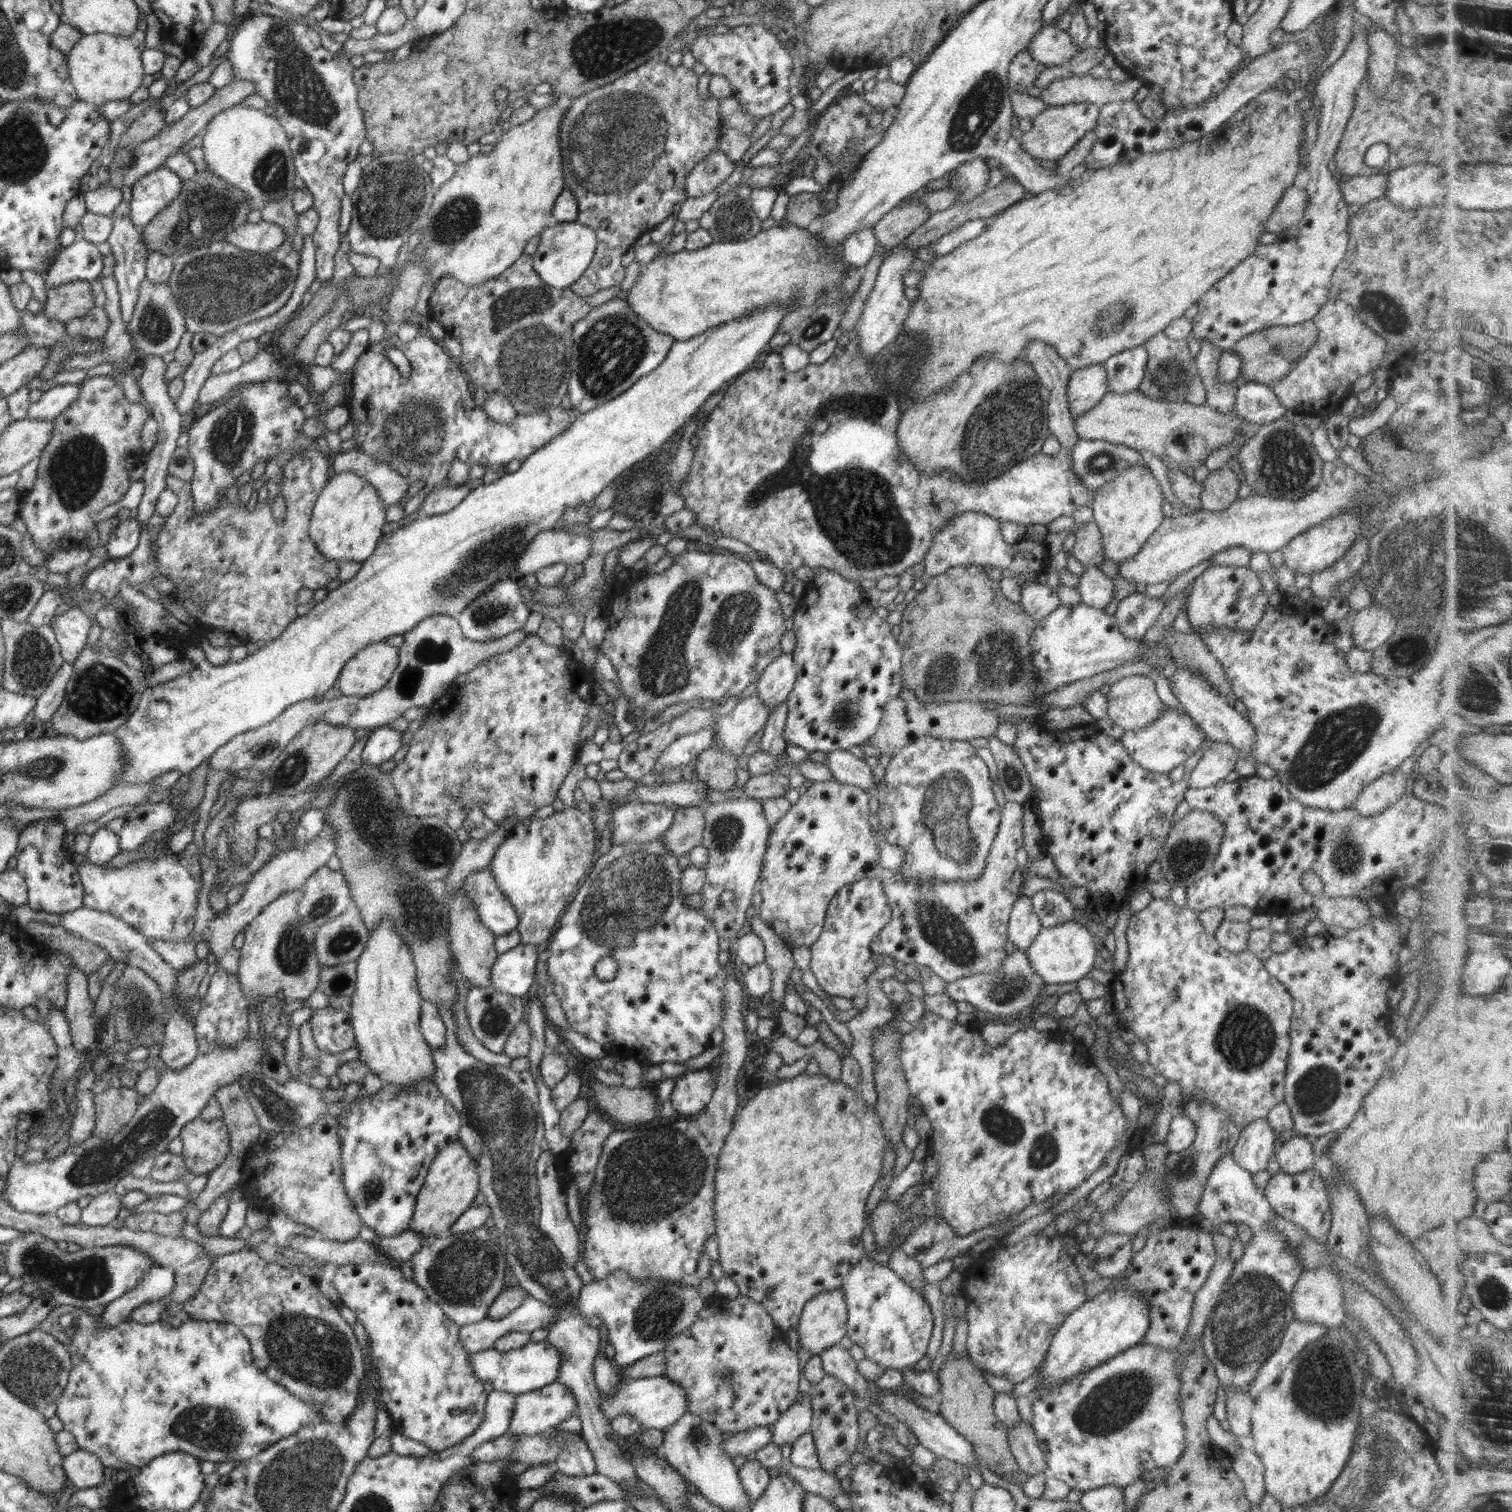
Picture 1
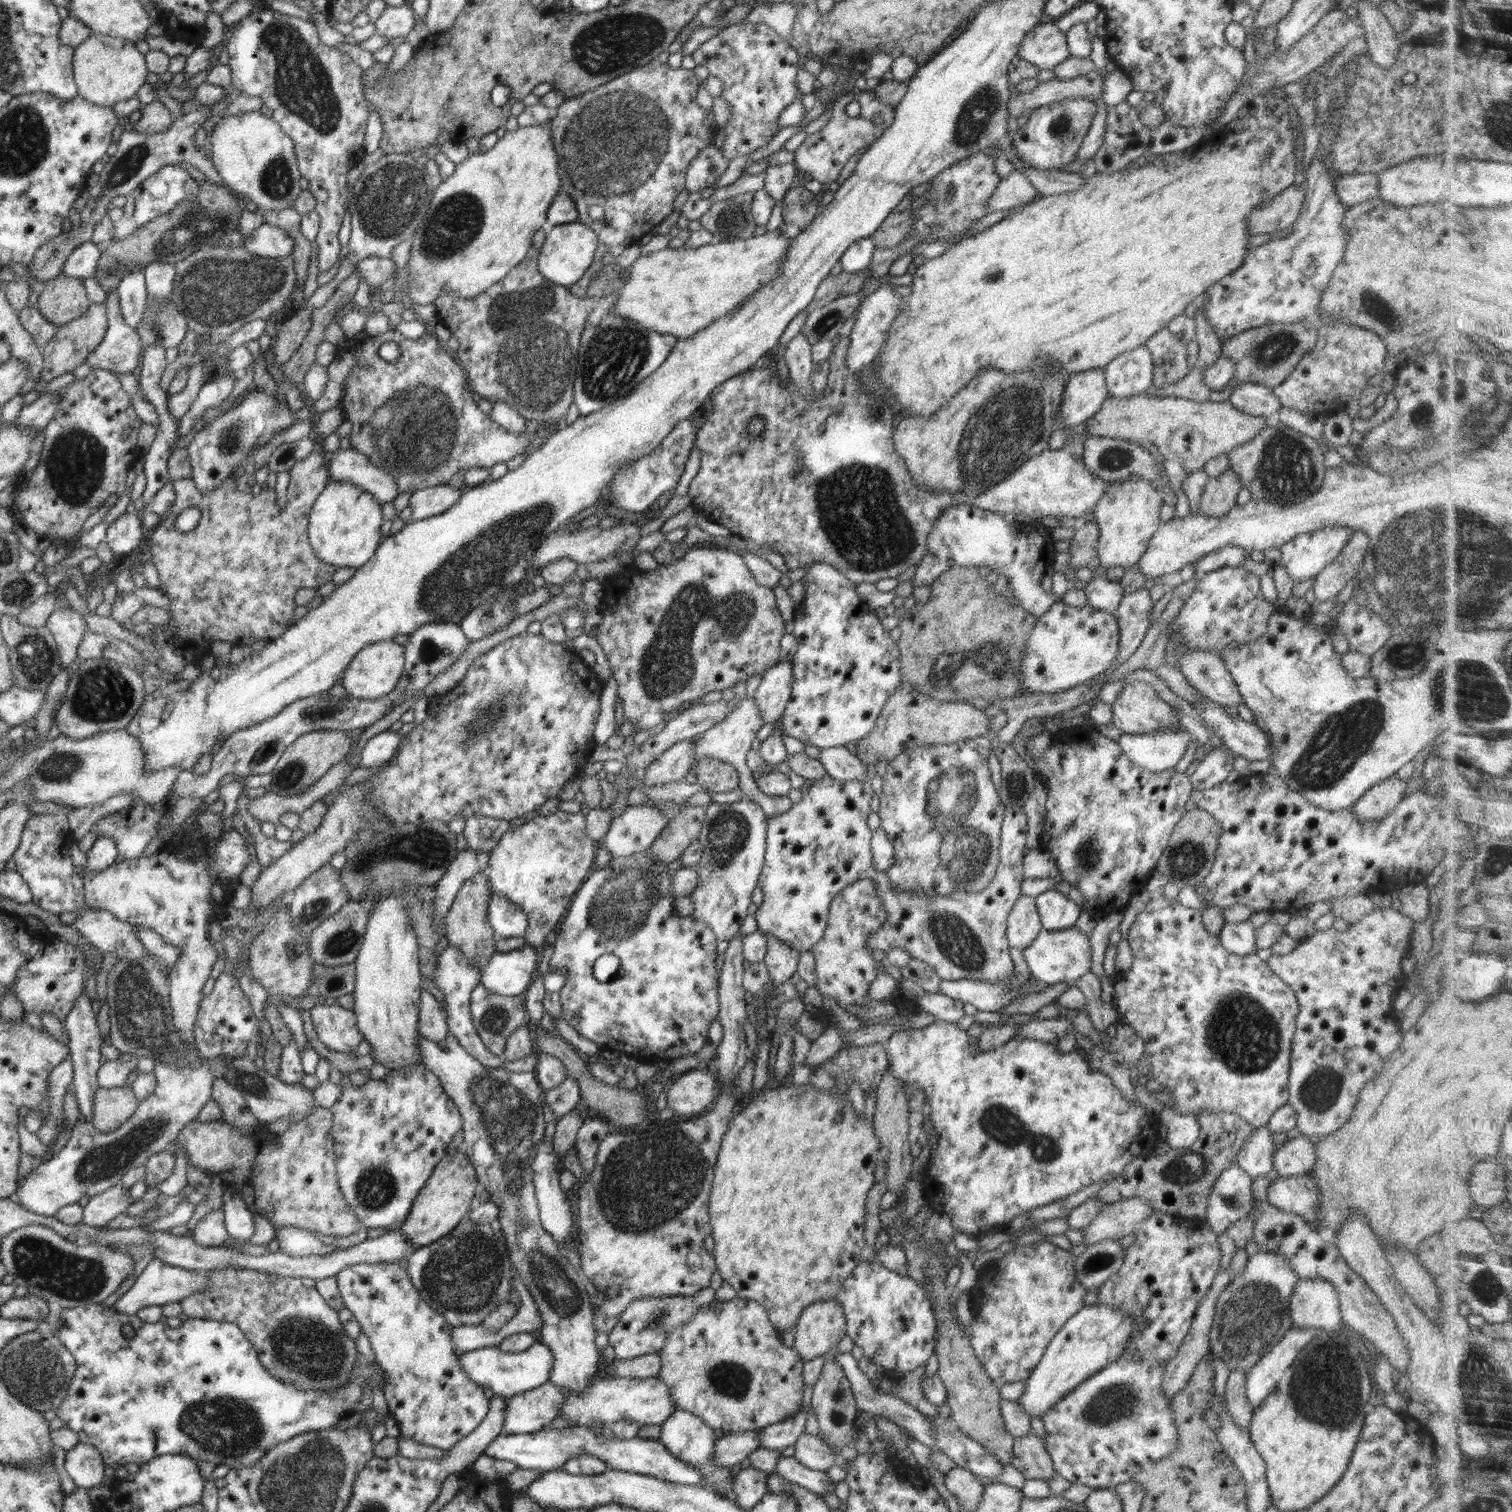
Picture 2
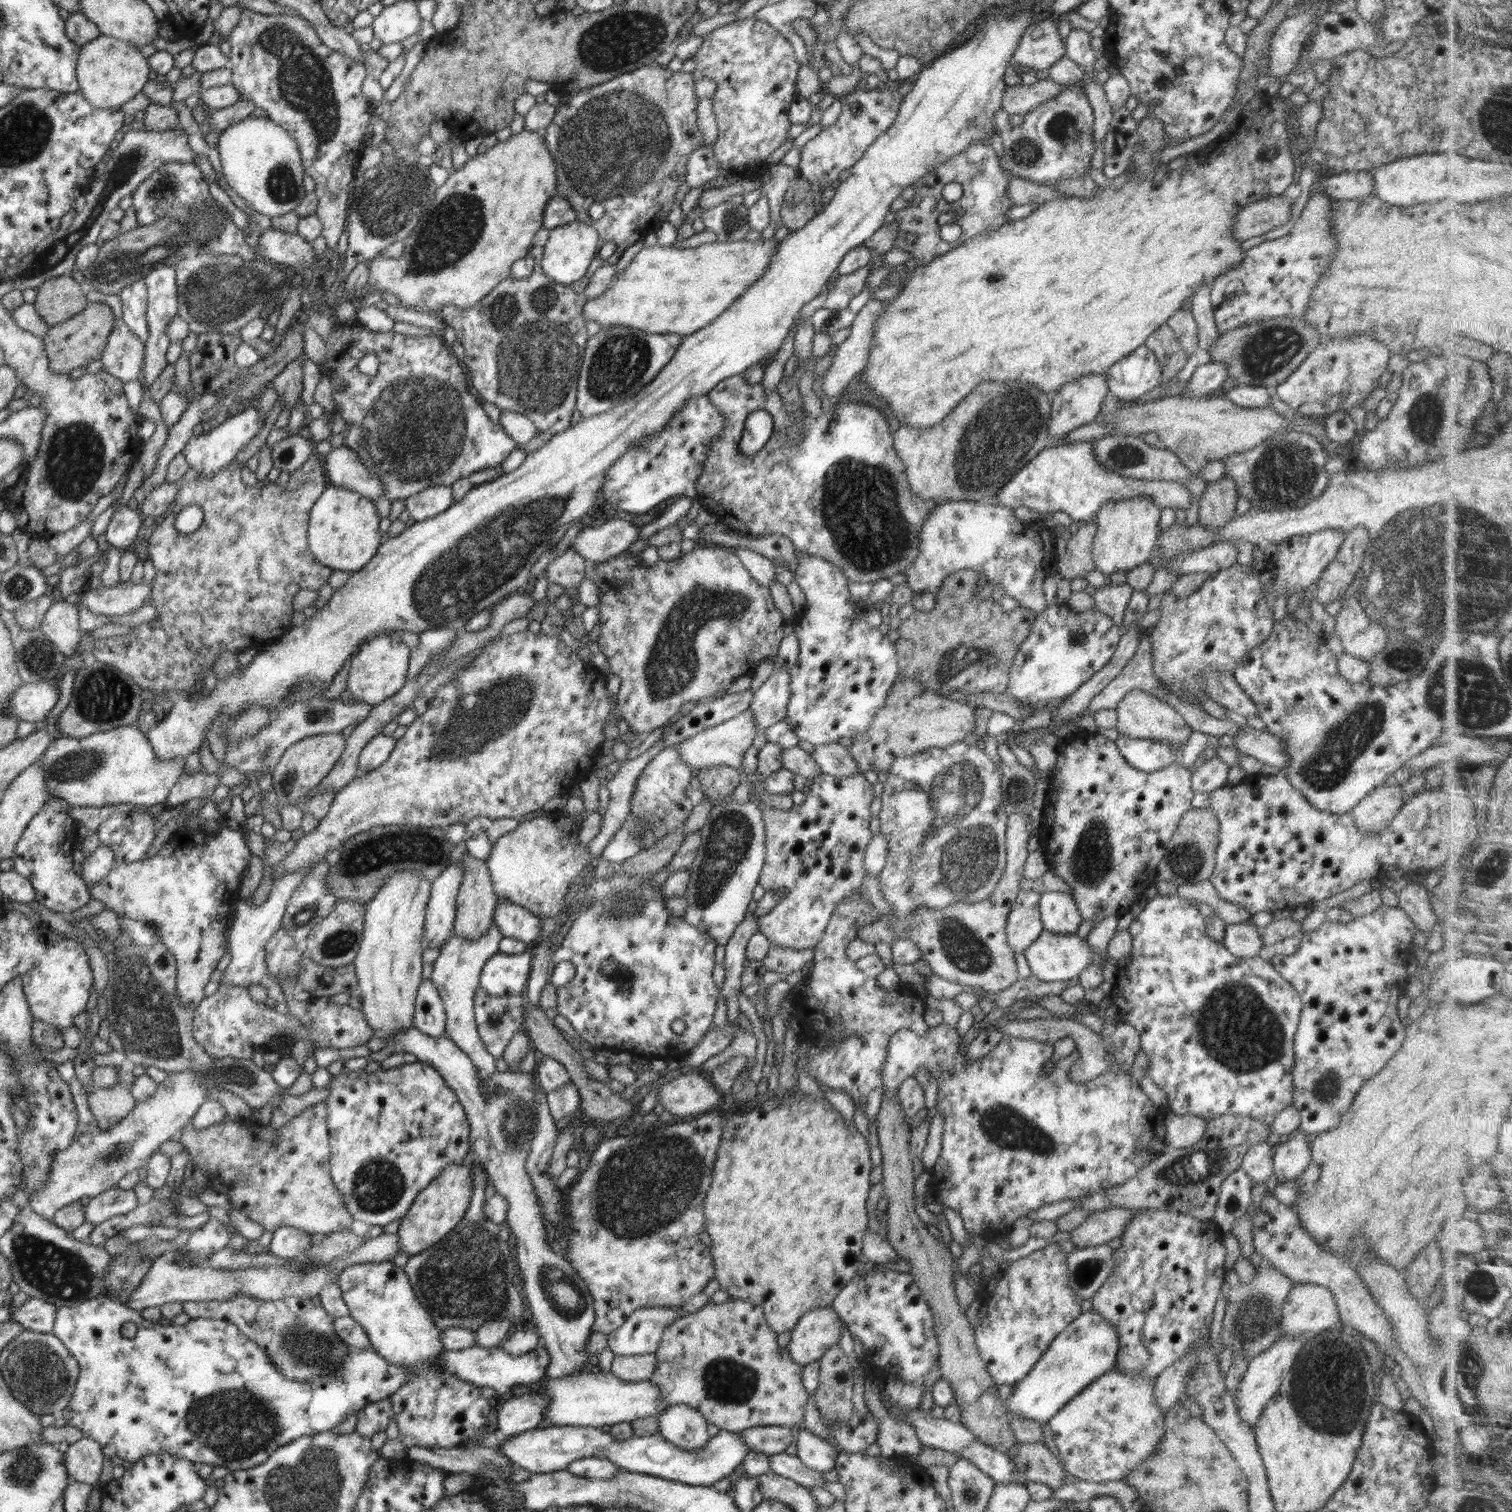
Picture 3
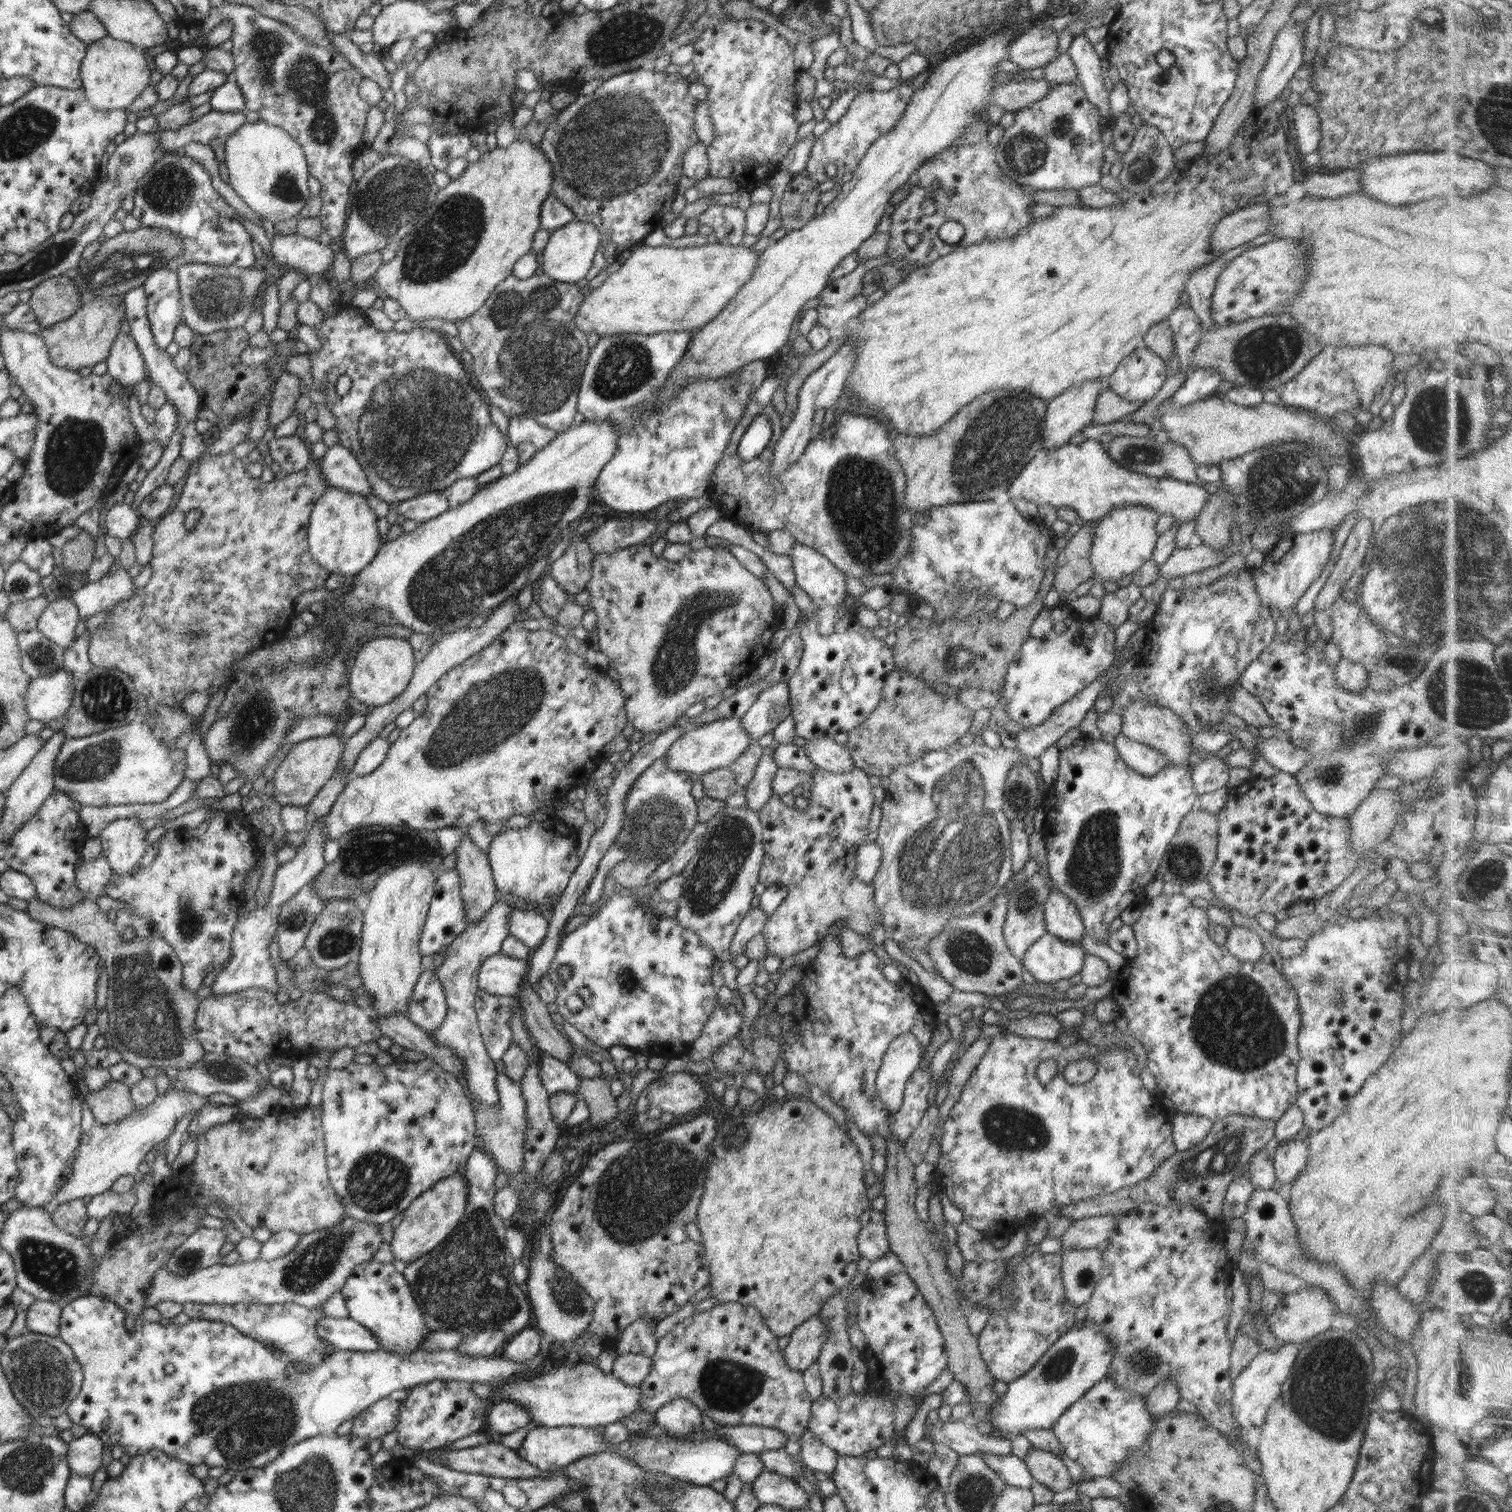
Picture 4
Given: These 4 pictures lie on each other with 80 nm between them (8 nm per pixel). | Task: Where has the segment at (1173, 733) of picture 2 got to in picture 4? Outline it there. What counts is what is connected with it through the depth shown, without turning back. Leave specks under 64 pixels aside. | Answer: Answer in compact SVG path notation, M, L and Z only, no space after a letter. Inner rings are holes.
M1120 733L1114 745L1120 758L1136 772L1143 775L1155 775L1167 765L1167 758L1163 752L1136 742Z

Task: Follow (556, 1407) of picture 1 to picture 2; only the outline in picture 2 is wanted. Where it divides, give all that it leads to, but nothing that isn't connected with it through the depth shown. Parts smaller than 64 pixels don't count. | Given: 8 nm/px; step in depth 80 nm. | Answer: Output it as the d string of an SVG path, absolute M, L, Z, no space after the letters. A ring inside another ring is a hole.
M547 1381L542 1386L509 1398L503 1424L504 1434L530 1434L548 1428L558 1418L567 1391Z

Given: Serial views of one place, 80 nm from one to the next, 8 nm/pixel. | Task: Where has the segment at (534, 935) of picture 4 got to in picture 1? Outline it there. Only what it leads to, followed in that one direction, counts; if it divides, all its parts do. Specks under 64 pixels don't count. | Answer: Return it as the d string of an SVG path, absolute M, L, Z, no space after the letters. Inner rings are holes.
M488 868L466 877L460 889L467 892L482 922L496 937L517 930L519 916Z

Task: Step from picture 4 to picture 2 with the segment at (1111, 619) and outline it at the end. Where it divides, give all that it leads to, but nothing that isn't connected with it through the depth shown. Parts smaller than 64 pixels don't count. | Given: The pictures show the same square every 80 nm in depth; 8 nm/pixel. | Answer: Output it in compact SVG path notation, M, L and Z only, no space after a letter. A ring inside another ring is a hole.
M1096 571L1095 573L1094 580L1083 589L1086 590L1088 604L1097 610L1116 616L1118 606L1124 598L1124 590L1119 583L1107 580L1102 571Z

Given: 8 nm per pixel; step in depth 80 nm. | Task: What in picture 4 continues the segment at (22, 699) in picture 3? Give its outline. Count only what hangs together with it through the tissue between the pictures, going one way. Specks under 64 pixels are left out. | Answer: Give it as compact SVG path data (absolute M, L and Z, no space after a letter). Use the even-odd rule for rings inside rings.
M64 668L32 679L25 694L25 709L31 720L50 721L64 716L72 704L76 679Z

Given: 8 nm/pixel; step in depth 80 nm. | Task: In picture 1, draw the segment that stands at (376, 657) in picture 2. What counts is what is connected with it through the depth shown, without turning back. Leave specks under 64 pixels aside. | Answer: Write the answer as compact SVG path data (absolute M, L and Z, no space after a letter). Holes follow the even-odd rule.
M386 641L365 646L348 660L336 686L343 695L365 697L383 689L398 666L398 647Z

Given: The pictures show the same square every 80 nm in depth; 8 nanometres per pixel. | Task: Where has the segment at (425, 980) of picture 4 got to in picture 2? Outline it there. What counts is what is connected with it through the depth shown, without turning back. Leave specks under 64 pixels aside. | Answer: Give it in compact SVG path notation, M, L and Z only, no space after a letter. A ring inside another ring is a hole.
M425 990L421 991L419 1000L418 1030L422 1037L432 1042L442 1041L449 1034L443 1007Z

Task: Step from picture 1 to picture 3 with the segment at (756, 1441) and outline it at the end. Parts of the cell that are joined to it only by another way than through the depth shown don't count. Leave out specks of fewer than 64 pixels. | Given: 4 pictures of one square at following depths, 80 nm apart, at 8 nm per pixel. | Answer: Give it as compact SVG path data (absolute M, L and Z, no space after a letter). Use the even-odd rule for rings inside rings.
M551 1426L526 1430L521 1434L507 1437L499 1446L520 1469L531 1473L549 1473L564 1471L567 1466L579 1458L606 1458L616 1463L621 1470L649 1474L669 1481L680 1481L692 1486L711 1486L716 1480L732 1474L744 1457L749 1453L746 1441L735 1432L720 1430L698 1450L684 1450L668 1442L659 1432L648 1436L632 1435L626 1440L615 1439L593 1426Z

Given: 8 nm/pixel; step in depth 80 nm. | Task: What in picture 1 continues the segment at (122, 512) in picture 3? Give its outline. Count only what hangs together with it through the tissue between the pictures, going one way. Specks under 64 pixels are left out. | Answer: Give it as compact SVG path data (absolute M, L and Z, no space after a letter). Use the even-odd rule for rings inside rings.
M134 518L120 522L113 530L106 550L110 559L125 559L138 546L140 540L140 523Z

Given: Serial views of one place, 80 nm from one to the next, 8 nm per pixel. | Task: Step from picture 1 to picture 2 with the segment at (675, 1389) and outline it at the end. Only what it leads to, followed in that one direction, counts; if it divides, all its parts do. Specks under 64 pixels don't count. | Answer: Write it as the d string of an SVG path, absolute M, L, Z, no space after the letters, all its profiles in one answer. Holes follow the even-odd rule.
M609 1372L608 1375L597 1375L584 1392L567 1391L559 1417L585 1427L596 1421L604 1425L621 1420L639 1425L661 1425L670 1418L675 1408L671 1392L660 1377L620 1378Z

